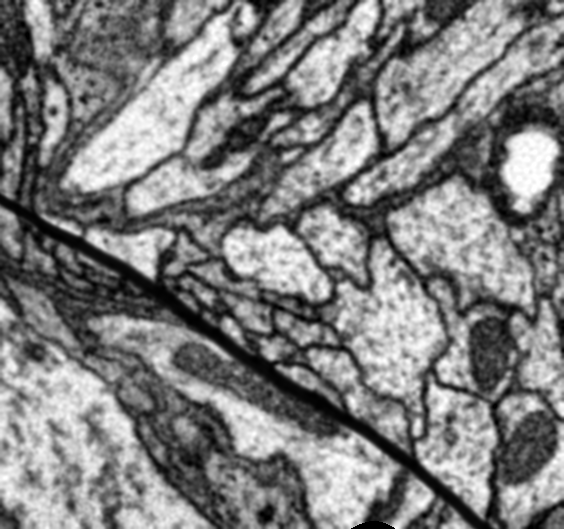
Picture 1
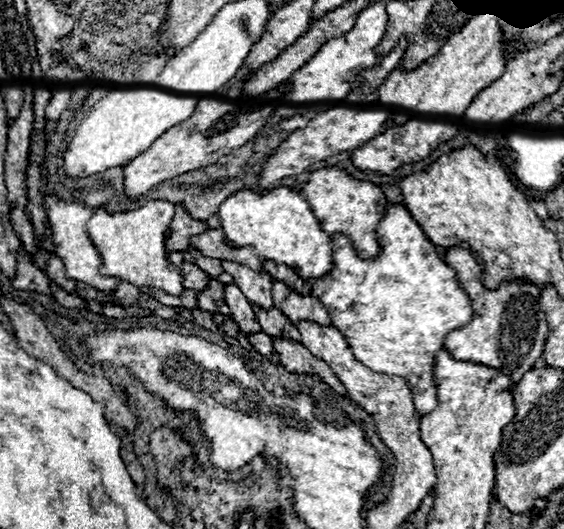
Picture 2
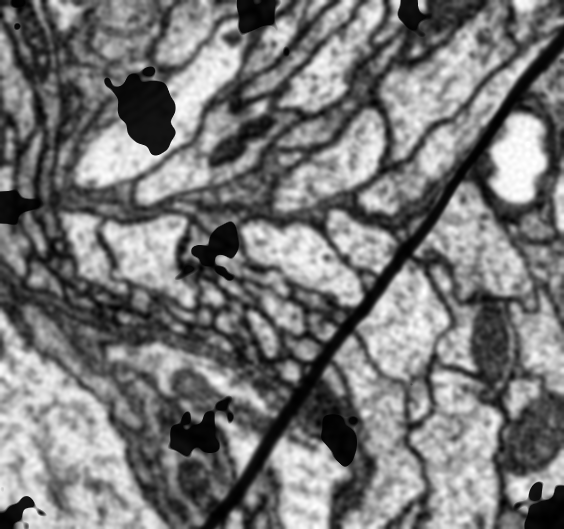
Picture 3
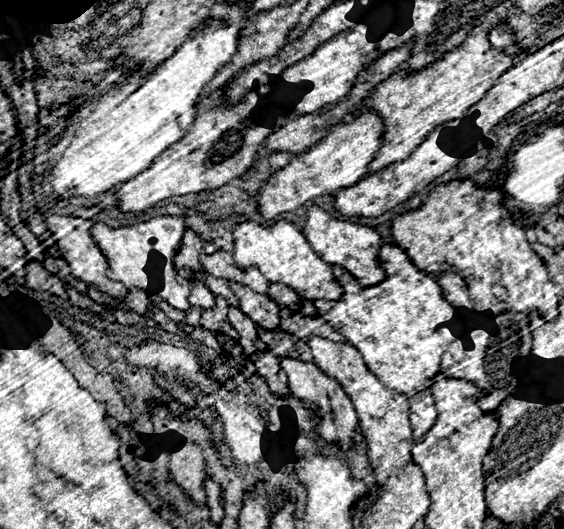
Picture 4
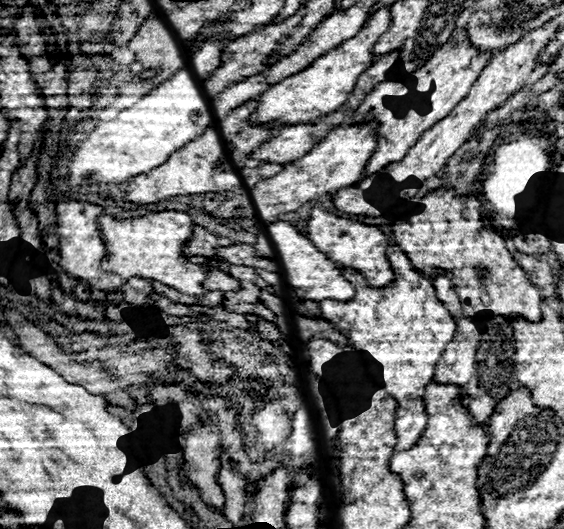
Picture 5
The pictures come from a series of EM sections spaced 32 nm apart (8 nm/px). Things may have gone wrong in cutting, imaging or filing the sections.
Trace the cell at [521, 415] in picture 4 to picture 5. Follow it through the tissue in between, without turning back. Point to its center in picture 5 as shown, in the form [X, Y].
[537, 468]

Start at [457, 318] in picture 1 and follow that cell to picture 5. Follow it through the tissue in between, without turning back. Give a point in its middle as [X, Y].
[481, 357]

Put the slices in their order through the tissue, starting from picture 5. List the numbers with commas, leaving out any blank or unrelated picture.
5, 4, 3, 2, 1

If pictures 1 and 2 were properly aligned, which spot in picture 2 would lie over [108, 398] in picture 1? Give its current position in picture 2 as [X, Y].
[96, 418]

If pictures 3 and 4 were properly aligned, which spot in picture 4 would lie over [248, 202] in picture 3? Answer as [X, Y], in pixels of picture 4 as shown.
[244, 203]

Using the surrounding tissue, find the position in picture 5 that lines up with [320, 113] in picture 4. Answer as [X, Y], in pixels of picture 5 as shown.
[320, 119]

